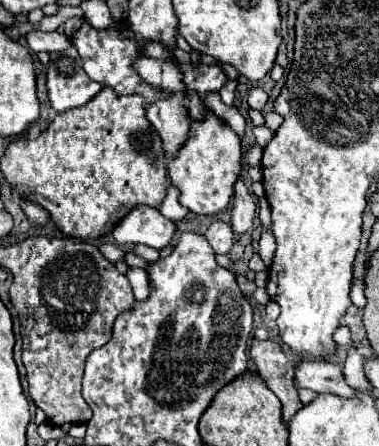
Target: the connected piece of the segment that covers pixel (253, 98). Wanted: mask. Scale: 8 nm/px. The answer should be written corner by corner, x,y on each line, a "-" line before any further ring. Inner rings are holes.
251,89
251,93
249,93
249,107
261,111
265,107
265,103
267,103
267,97
269,95
263,89

